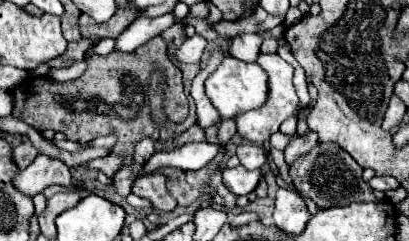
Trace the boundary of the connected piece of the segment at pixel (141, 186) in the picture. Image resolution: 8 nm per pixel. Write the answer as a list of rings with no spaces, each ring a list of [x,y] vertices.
[[[161,174],[139,176],[135,180],[133,194],[149,198],[153,202],[153,208],[161,208],[165,212],[171,212],[177,206],[177,200],[167,192],[167,188],[165,188],[165,176],[161,176]]]

